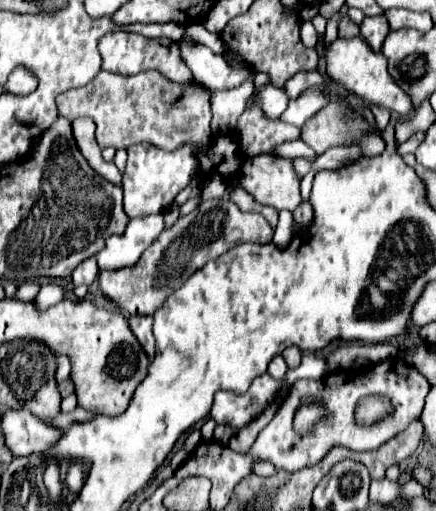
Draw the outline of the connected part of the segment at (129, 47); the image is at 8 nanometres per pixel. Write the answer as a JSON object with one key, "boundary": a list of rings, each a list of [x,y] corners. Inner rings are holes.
{"boundary":[[[114,30],[104,34],[98,40],[98,48],[102,54],[102,68],[108,72],[116,72],[122,76],[132,76],[144,70],[158,70],[162,76],[166,76],[172,82],[184,84],[184,82],[194,82],[192,72],[188,70],[188,66],[184,64],[180,52],[178,52],[178,44],[174,40],[160,40],[160,38],[144,38],[140,34],[132,34],[126,30]]]}

